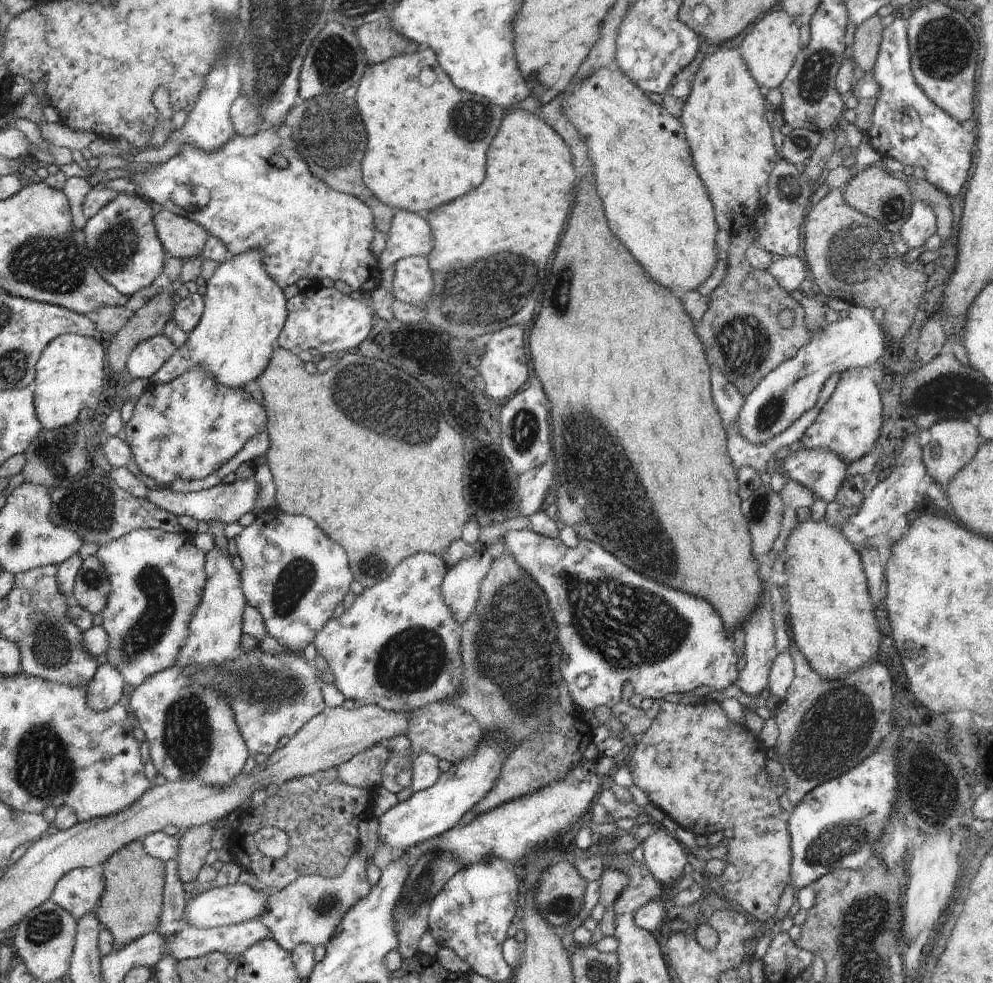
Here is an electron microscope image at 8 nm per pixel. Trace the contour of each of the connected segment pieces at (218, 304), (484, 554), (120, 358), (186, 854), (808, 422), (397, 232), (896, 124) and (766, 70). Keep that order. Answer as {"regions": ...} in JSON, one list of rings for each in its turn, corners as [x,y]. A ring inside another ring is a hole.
{"regions":[[[[250,248],[220,262],[205,287],[205,308],[198,326],[189,333],[186,346],[178,348],[151,380],[157,384],[168,384],[180,378],[186,370],[204,366],[210,374],[214,374],[218,384],[224,384],[226,388],[251,390],[255,387],[256,378],[264,372],[286,323],[284,292],[266,272],[264,254],[258,248]]],[[[478,545],[472,558],[447,568],[440,590],[446,608],[450,608],[454,622],[462,625],[472,614],[480,596],[480,582],[492,566],[492,556],[486,547]]],[[[171,284],[158,290],[142,308],[132,312],[128,322],[124,324],[106,348],[108,372],[112,376],[122,375],[126,371],[126,360],[130,352],[144,340],[163,335],[166,324],[172,319],[177,301]]],[[[204,824],[180,833],[180,850],[177,855],[178,878],[186,883],[196,880],[212,850],[211,839],[217,824]]],[[[832,374],[818,395],[818,402],[816,402],[814,408],[805,413],[799,420],[796,420],[787,431],[774,436],[774,438],[770,438],[764,444],[750,444],[738,432],[740,424],[738,424],[737,419],[734,420],[725,432],[728,455],[732,460],[732,464],[734,464],[734,469],[738,471],[740,468],[744,468],[744,466],[750,466],[750,468],[754,468],[758,473],[766,471],[768,461],[774,456],[776,451],[785,452],[792,443],[800,441],[800,438],[806,432],[806,428],[812,425],[812,422],[816,420],[817,414],[820,413],[820,410],[824,408],[824,404],[832,396],[836,384],[840,380],[840,376],[841,374]]],[[[398,210],[392,220],[386,248],[378,259],[380,271],[407,257],[426,258],[432,250],[434,234],[430,224],[418,213]]],[[[897,17],[883,30],[880,52],[876,58],[874,80],[880,86],[880,94],[872,112],[872,126],[865,138],[870,146],[883,157],[890,157],[904,167],[924,168],[925,180],[942,190],[946,196],[956,196],[968,180],[972,168],[972,150],[976,144],[976,132],[968,132],[964,126],[944,112],[926,92],[916,84],[912,76],[908,22]]],[[[779,7],[771,10],[752,26],[752,30],[744,36],[744,40],[738,48],[744,62],[746,62],[746,66],[748,66],[748,72],[754,76],[754,80],[765,91],[778,89],[778,86],[786,80],[788,72],[794,66],[794,60],[801,52],[800,30],[794,19],[788,12]]]]}

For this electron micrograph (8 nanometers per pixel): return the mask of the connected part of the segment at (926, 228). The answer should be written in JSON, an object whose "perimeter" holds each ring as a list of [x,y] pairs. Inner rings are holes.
{"perimeter":[[[922,200],[913,202],[911,214],[906,224],[900,228],[900,236],[908,244],[908,248],[914,250],[925,246],[928,238],[936,234],[937,221],[934,210],[924,204]]]}

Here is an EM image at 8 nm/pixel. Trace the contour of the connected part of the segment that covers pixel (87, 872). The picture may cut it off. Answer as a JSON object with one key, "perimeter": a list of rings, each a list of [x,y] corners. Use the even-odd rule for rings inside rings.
{"perimeter":[[[76,868],[58,880],[50,901],[78,920],[98,908],[104,888],[99,869]]]}

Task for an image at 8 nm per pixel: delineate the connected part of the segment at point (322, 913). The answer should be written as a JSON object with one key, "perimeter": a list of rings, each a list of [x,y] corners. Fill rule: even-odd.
{"perimeter":[[[362,836],[362,844],[358,844],[356,852],[346,867],[344,872],[340,876],[335,878],[325,878],[324,876],[317,876],[316,874],[311,876],[302,876],[298,878],[292,884],[288,884],[283,890],[271,890],[268,894],[268,902],[266,902],[266,908],[264,912],[260,914],[260,920],[271,934],[271,938],[276,940],[278,946],[282,946],[284,950],[292,953],[292,950],[296,948],[298,944],[307,943],[312,947],[326,946],[328,940],[334,936],[334,930],[338,930],[338,924],[342,922],[342,918],[346,916],[348,910],[352,910],[352,906],[356,905],[356,902],[360,902],[362,898],[366,898],[370,894],[371,886],[367,879],[367,864],[368,861],[374,857],[374,842],[379,840],[370,840],[370,838],[364,838]]]}

